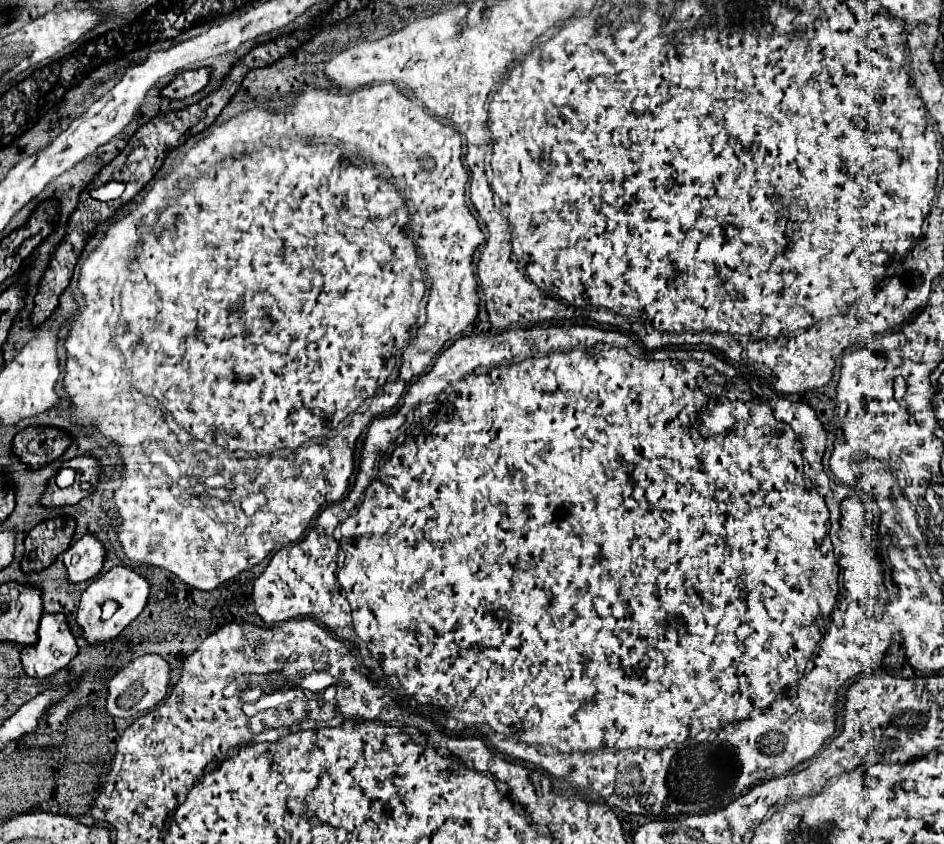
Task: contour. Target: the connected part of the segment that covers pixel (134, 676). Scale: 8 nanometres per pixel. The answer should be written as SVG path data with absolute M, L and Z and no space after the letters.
M146 654L136 658L136 662L130 662L130 668L124 666L108 684L108 696L106 696L106 712L114 718L138 718L146 710L154 708L160 700L164 700L168 692L168 680L170 680L170 666L164 662L158 654Z

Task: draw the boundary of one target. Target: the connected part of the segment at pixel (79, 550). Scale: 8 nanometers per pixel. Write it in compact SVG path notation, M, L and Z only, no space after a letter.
M88 534L74 542L62 556L62 564L66 560L66 576L68 582L86 582L100 574L104 562L104 546L96 540L96 536Z

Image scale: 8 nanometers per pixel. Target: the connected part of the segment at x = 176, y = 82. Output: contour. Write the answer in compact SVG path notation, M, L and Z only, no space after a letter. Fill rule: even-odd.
M198 68L198 70L186 70L176 74L176 78L160 90L162 98L168 100L182 100L196 92L200 92L210 80L210 68Z

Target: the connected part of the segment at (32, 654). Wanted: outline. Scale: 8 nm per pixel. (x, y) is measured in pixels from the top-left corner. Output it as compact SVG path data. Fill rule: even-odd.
M44 614L40 618L38 642L20 648L20 660L26 676L48 678L66 668L78 654L76 640L66 624L66 614Z

